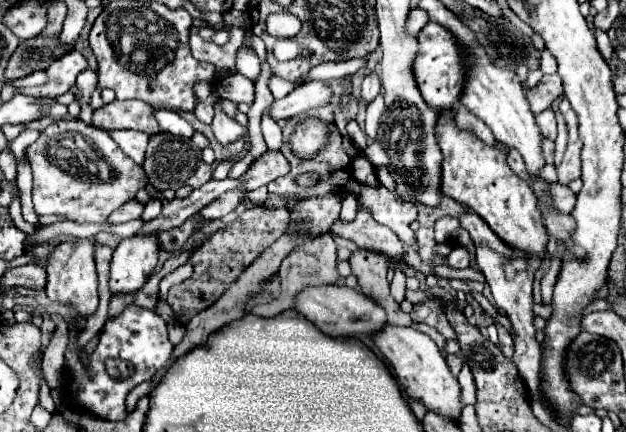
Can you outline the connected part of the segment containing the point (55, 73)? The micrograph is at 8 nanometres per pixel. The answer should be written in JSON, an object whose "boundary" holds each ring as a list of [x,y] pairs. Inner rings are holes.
{"boundary":[[[70,50],[66,52],[66,56],[60,56],[58,60],[54,60],[54,64],[46,70],[46,76],[48,76],[46,84],[20,88],[19,93],[34,97],[50,96],[50,98],[64,94],[76,82],[78,72],[82,72],[86,66],[88,66],[86,58],[78,50]]]}

